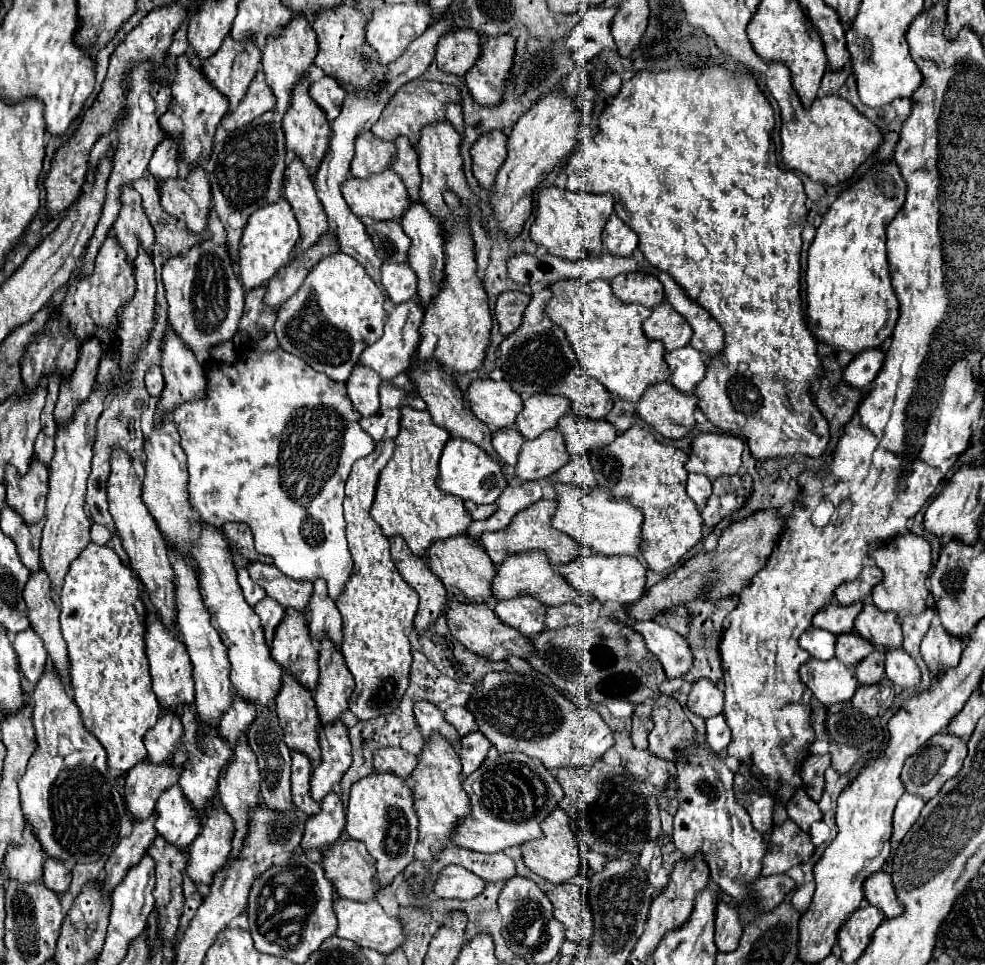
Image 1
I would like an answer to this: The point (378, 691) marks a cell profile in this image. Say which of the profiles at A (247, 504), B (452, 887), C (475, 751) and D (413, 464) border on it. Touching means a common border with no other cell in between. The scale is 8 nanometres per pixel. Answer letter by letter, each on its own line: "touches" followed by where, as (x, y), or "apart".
A: touches (345, 521)
B: apart
C: apart
D: touches (376, 490)

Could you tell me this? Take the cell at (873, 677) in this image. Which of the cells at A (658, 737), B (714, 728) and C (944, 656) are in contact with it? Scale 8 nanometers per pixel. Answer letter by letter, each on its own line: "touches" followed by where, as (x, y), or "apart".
A: apart
B: apart
C: apart

